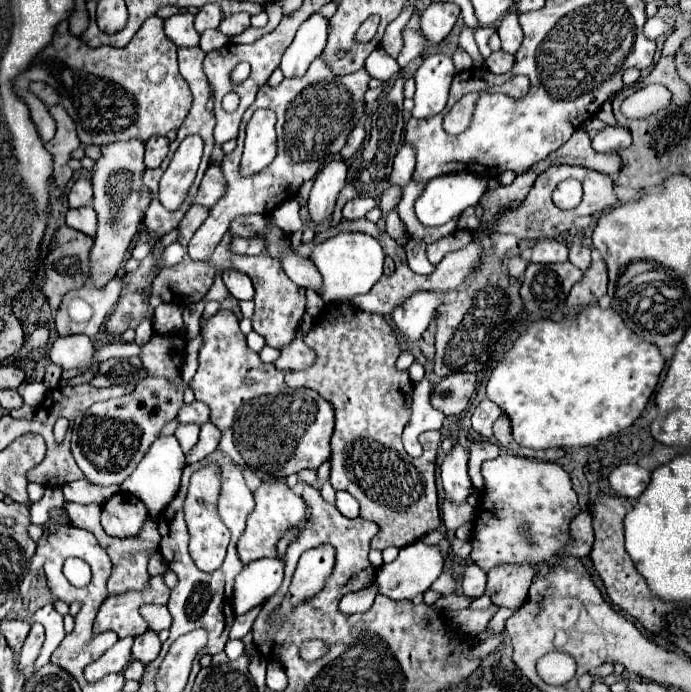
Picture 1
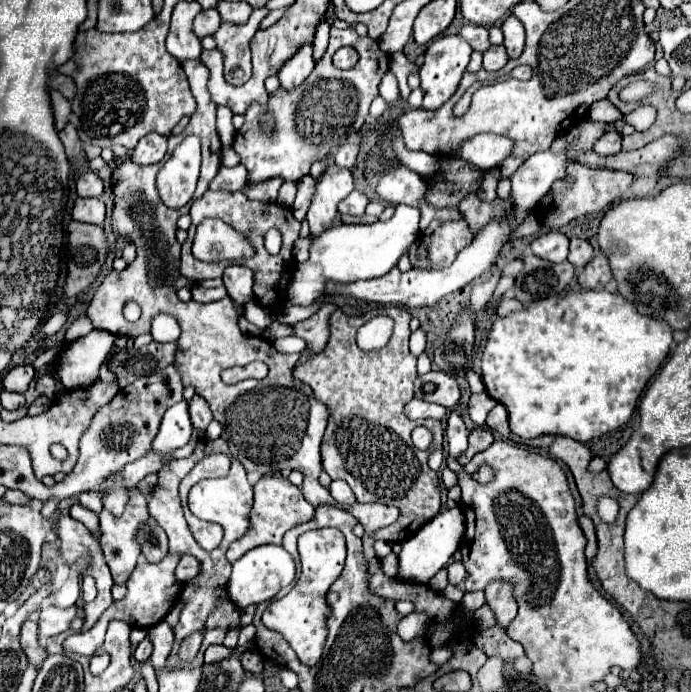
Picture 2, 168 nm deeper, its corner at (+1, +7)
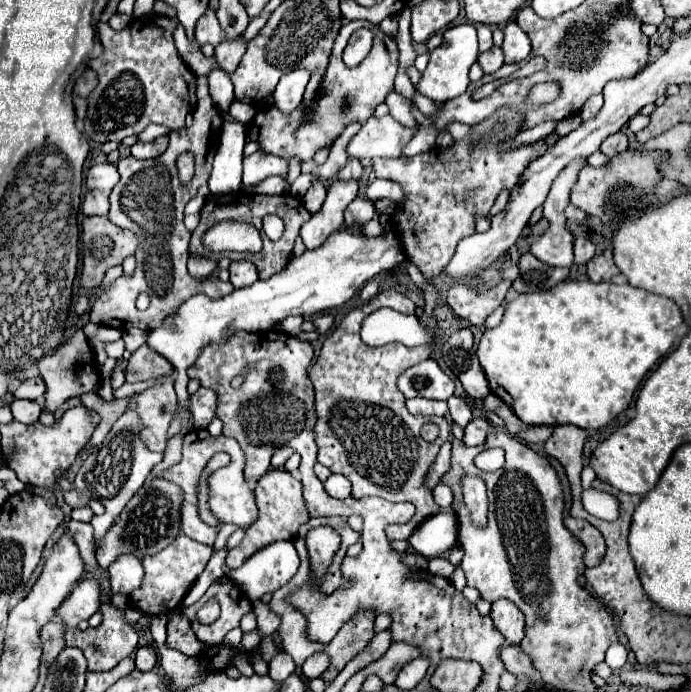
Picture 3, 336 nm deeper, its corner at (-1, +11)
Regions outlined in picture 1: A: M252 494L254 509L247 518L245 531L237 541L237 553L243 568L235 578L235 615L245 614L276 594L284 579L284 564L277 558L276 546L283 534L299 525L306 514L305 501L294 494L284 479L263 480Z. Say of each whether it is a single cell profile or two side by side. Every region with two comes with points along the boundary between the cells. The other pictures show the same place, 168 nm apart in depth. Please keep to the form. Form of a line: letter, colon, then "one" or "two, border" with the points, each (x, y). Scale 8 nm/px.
A: two, border (276, 557), (260, 557), (243, 565)

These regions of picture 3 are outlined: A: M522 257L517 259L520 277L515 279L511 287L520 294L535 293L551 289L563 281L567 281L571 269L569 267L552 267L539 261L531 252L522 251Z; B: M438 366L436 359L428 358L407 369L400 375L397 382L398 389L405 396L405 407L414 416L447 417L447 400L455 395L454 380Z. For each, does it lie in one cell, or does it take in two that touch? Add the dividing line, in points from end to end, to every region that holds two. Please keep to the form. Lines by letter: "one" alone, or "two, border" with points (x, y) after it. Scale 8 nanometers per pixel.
A: one
B: two, border (405, 398), (424, 396), (426, 398), (446, 401)

